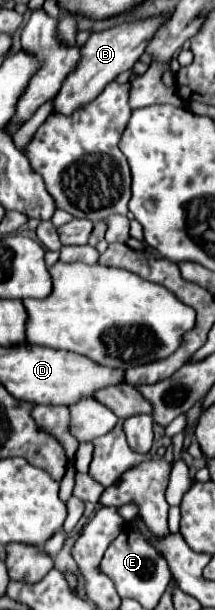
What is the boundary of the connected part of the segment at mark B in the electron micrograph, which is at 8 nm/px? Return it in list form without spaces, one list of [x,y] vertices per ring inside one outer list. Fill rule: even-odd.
[[[152,18],[152,20],[142,20],[142,22],[132,22],[132,24],[122,24],[104,32],[94,32],[90,34],[88,42],[80,48],[80,60],[76,64],[76,68],[64,78],[62,82],[62,90],[54,96],[52,104],[54,104],[54,114],[64,114],[70,116],[76,110],[80,110],[82,106],[90,104],[120,72],[130,70],[140,54],[146,48],[148,38],[152,38],[154,30],[164,22],[164,18]]]

